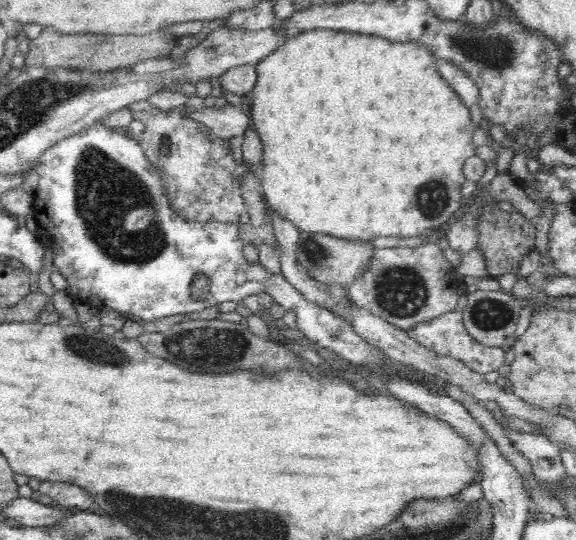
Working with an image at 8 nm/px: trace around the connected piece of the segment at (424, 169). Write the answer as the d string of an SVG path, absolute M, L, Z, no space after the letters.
M327 28L304 30L298 37L293 37L281 45L272 55L261 59L256 65L258 77L252 90L251 120L261 137L260 181L263 183L266 203L272 208L274 216L286 220L301 235L328 235L363 245L379 237L423 239L446 229L462 209L462 185L467 179L464 164L468 158L476 155L471 140L475 124L472 123L470 112L460 96L440 76L437 64L430 50L416 42L390 43L376 36Z

